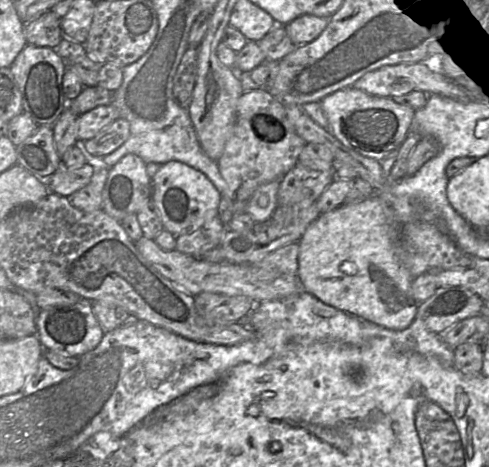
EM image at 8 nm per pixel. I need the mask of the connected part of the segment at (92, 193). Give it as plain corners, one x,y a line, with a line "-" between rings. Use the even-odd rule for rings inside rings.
96,164
96,169
90,182
83,188
71,194
70,203
83,211
92,212
102,208
102,194
108,177
109,168

